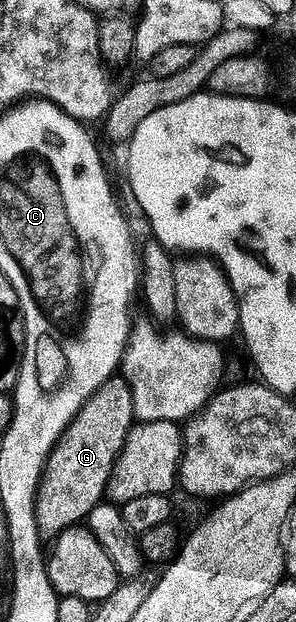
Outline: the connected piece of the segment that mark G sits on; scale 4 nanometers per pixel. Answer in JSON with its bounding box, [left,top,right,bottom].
[34,375,135,531]

